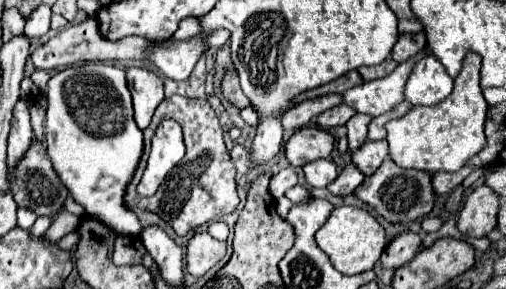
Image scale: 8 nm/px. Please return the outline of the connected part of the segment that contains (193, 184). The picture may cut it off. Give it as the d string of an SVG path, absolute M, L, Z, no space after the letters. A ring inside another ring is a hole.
M172 95L170 99L164 99L148 129L144 129L144 155L140 159L140 165L126 189L126 205L130 209L134 209L134 193L136 193L136 185L140 181L140 169L146 161L146 153L150 147L150 131L154 131L154 127L160 123L160 119L176 119L178 123L182 123L182 131L184 131L184 143L186 143L186 155L184 161L178 163L178 167L172 169L172 173L166 175L166 179L162 181L162 185L158 187L158 191L152 197L142 197L142 205L156 213L160 219L164 219L168 225L172 225L172 229L176 231L176 235L186 235L188 231L204 225L210 219L220 219L222 215L228 215L236 209L238 205L238 193L236 193L236 183L234 183L234 165L232 159L224 147L224 137L222 137L222 127L218 123L218 117L214 113L214 109L210 107L210 103L206 99L186 99L186 97L176 97Z

